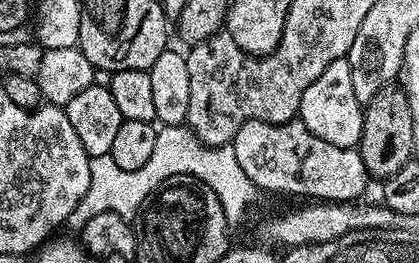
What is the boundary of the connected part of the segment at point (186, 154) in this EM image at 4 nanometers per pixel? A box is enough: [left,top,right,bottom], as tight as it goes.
[140,124,260,225]

